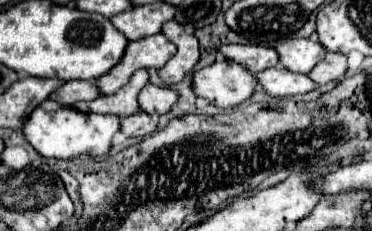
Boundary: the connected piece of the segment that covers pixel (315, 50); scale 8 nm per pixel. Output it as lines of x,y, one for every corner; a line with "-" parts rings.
316,29
308,38
298,38
293,34
278,42
276,51
280,55
280,65
294,73
310,73
310,69
326,57
326,49
318,45

